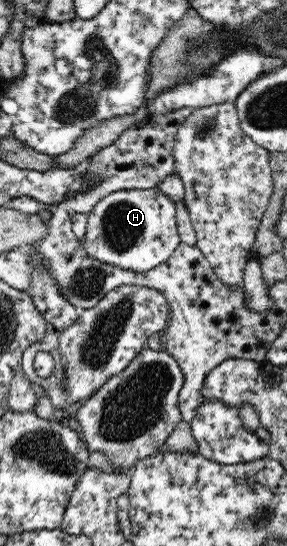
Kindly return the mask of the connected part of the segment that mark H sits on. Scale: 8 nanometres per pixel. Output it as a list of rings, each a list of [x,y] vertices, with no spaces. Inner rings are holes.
[[[158,186],[154,188],[122,188],[122,190],[111,192],[88,213],[87,229],[82,238],[84,246],[89,255],[92,258],[97,258],[100,262],[138,273],[152,270],[159,266],[158,264],[166,262],[181,242],[176,227],[175,205],[174,200],[164,195]]]

